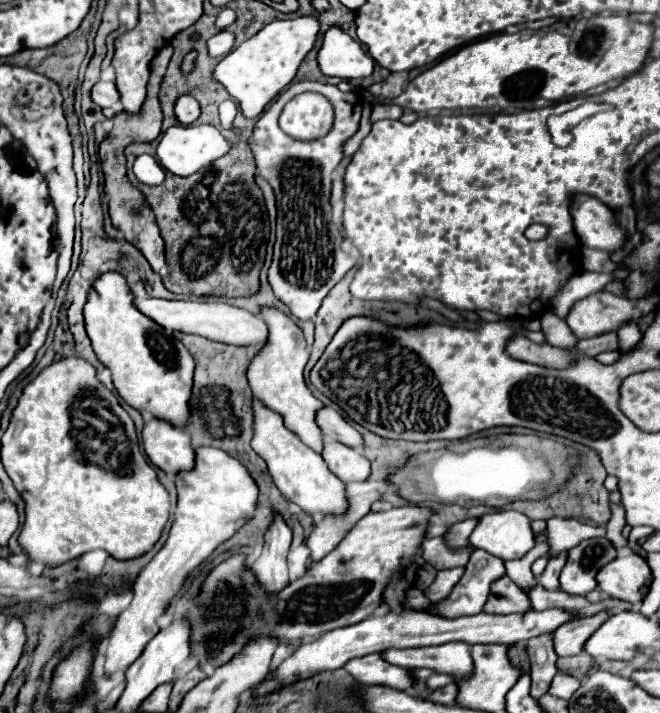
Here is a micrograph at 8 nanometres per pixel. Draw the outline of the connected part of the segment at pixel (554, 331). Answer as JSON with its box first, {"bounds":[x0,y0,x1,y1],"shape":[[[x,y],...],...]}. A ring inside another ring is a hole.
{"bounds":[540,311,578,350],"shape":[[[548,311],[544,313],[540,321],[547,343],[555,347],[575,350],[578,337],[574,337],[571,329],[566,327],[564,319],[558,319],[556,315],[552,315],[552,311]]]}

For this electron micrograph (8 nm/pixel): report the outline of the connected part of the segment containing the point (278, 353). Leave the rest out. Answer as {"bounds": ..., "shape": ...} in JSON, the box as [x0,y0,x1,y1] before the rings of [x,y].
{"bounds":[246,307,324,453],"shape":[[[264,307],[260,311],[260,315],[268,325],[268,339],[258,349],[258,353],[252,357],[252,361],[246,369],[250,389],[256,399],[260,399],[262,403],[266,403],[266,407],[272,407],[272,411],[276,411],[284,417],[284,425],[290,431],[294,431],[302,439],[302,443],[306,443],[310,449],[320,453],[322,435],[320,435],[320,429],[316,427],[314,419],[316,419],[316,411],[324,405],[320,399],[316,399],[312,395],[312,391],[306,387],[306,381],[304,381],[304,365],[308,361],[304,333],[280,309]]]}

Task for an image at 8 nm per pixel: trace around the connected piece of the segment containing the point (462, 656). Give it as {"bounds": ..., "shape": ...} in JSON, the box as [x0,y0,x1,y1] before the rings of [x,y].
{"bounds":[380,641,472,681],"shape":[[[454,641],[438,647],[416,647],[416,649],[384,649],[380,651],[382,659],[404,669],[428,667],[436,673],[454,675],[456,681],[472,673],[470,645]]]}

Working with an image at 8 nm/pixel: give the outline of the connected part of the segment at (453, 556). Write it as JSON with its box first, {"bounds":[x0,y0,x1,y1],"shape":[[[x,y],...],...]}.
{"bounds":[422,537,474,569],"shape":[[[434,537],[434,539],[424,539],[422,541],[422,561],[430,563],[436,569],[448,569],[448,567],[464,567],[468,563],[468,557],[474,549],[464,547],[464,549],[448,549],[444,545],[444,539]]]}

